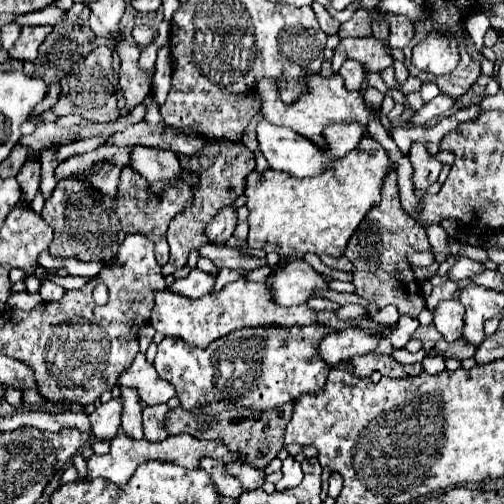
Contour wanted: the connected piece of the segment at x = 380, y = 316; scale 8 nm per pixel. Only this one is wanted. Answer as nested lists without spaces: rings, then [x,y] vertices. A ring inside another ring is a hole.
[[[385,306],[385,308],[381,308],[381,310],[373,316],[373,320],[379,322],[379,324],[383,324],[383,326],[395,326],[397,320],[399,320],[399,312],[397,312],[395,306]]]

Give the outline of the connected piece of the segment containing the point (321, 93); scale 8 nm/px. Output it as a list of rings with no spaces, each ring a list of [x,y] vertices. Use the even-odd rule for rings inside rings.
[[[309,76],[307,80],[309,84],[309,94],[303,94],[295,104],[285,106],[279,100],[279,92],[277,92],[277,82],[263,78],[257,82],[257,96],[261,96],[261,114],[265,116],[267,122],[275,124],[275,126],[291,126],[297,134],[305,136],[307,140],[315,142],[319,148],[327,148],[327,140],[325,140],[325,126],[333,124],[333,122],[359,122],[363,124],[363,130],[367,130],[367,122],[369,118],[375,114],[379,118],[379,112],[375,112],[373,108],[369,108],[361,96],[361,92],[351,92],[345,88],[341,76],[331,76],[331,78],[323,78],[323,76]]]

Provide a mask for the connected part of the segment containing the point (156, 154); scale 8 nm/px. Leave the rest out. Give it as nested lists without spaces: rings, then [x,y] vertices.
[[[135,146],[133,148],[133,160],[129,164],[133,170],[137,170],[145,180],[185,180],[191,188],[199,184],[199,176],[195,172],[189,172],[181,166],[179,156],[175,152],[167,152],[161,148],[147,148],[147,146]]]

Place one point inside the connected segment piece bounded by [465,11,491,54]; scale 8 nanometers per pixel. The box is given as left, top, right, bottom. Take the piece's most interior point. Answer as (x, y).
(476, 24)

